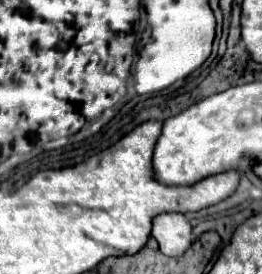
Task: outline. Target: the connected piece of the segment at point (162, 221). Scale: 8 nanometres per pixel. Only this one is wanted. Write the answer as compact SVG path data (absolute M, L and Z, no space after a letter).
M162 213L154 217L152 235L160 243L160 251L168 257L180 257L192 245L192 225L184 213Z

